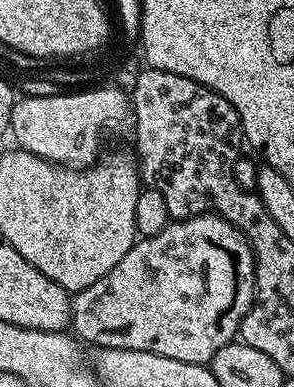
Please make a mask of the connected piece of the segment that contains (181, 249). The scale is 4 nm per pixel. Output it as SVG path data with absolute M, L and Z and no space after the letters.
M212 214L207 216L196 216L190 220L175 220L169 223L166 228L159 230L159 234L138 239L137 243L123 254L123 258L99 282L91 282L83 291L72 297L73 314L71 317L71 328L78 341L86 345L93 344L97 348L118 348L119 350L143 350L151 354L159 354L163 358L175 358L179 362L191 362L192 364L208 365L214 354L223 350L223 346L234 343L241 331L243 318L253 307L257 283L253 273L253 250L249 247L249 241L234 224L227 222L221 216Z

